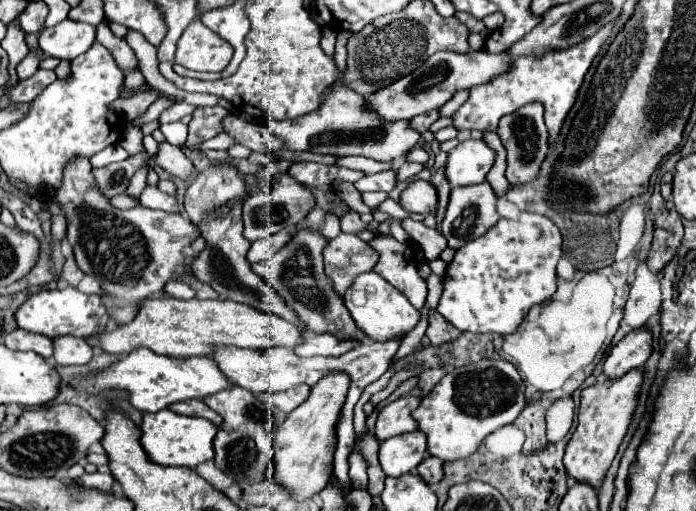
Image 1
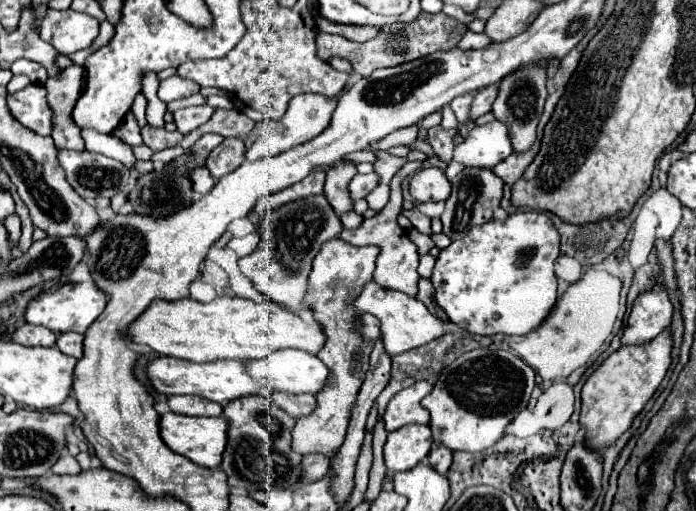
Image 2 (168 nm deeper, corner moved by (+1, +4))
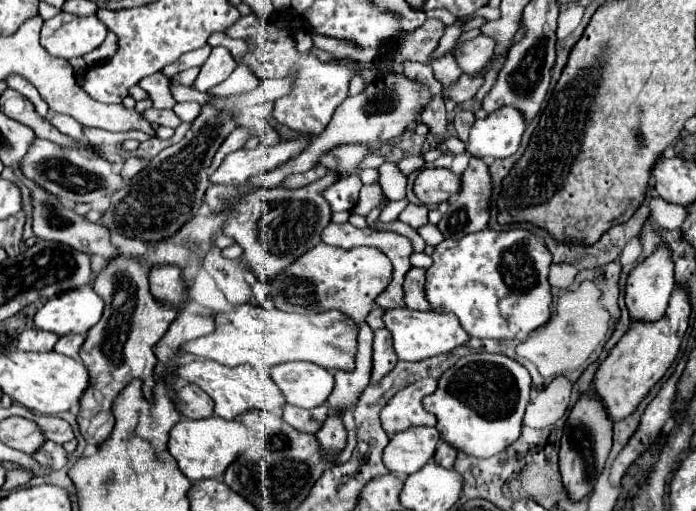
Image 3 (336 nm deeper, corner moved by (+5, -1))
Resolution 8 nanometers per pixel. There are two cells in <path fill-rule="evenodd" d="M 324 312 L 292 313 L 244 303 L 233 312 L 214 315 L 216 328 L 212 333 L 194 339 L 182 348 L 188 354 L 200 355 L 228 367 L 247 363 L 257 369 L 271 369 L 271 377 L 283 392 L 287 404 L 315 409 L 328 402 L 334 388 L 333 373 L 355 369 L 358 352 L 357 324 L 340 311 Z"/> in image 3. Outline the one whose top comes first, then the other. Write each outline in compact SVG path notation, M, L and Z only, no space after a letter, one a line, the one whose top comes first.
M244 303L233 312L214 315L216 328L212 333L194 339L182 348L188 354L200 355L228 367L247 363L257 369L271 369L275 365L302 361L319 365L332 373L338 370L351 372L355 369L358 352L358 326L345 313L324 312L292 313Z
M302 361L275 365L271 368L271 377L287 404L300 409L315 409L326 404L335 382L332 371Z

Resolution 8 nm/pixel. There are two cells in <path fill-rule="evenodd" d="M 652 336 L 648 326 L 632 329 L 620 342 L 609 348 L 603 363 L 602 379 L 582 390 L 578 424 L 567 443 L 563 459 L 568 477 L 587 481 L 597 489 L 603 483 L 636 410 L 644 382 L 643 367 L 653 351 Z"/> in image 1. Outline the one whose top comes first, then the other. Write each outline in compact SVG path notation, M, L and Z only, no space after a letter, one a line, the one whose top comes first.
M648 326L632 329L620 342L610 347L603 363L602 378L612 379L633 369L643 369L653 351L652 332Z
M633 369L616 378L602 378L582 390L578 424L567 443L563 459L568 477L587 481L593 488L598 489L601 486L632 422L642 382L643 369Z

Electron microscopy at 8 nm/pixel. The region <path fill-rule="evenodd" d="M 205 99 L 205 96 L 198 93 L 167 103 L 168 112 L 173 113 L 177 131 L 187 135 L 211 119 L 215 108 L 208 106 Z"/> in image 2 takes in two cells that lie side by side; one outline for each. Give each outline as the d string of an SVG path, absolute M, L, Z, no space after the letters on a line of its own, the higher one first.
M193 94L192 96L189 96L189 98L182 98L180 100L175 100L172 102L167 103L167 109L168 112L174 113L176 110L182 109L182 108L188 108L188 107L194 107L199 106L202 104L206 104L206 97L198 94Z
M202 104L176 110L172 115L177 125L177 131L187 135L189 132L195 131L199 126L202 126L202 124L207 123L213 116L213 113L215 113L215 108Z

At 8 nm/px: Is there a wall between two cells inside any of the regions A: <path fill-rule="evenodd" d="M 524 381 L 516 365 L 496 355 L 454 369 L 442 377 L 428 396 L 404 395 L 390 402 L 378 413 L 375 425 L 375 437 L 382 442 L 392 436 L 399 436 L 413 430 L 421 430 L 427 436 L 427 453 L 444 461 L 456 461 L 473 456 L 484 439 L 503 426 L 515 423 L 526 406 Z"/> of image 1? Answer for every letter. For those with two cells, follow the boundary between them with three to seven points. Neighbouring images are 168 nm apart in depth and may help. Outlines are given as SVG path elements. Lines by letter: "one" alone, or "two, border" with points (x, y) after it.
A: two, border (421, 398), (411, 412), (417, 421), (418, 428)

